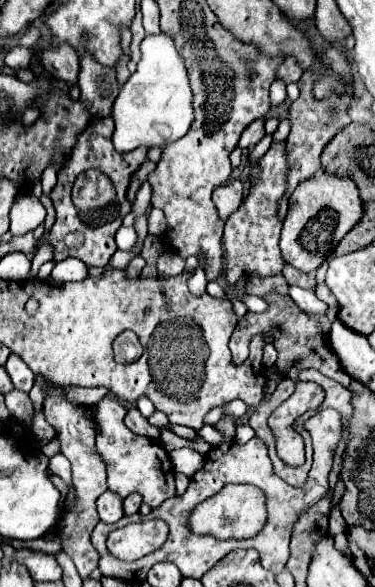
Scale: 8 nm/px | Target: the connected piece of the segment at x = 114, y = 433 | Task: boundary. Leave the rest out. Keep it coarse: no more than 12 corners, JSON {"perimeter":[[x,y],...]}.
{"perimeter":[[97,403],[95,447],[107,483],[149,507],[175,495],[167,451],[123,423],[127,409]]}

